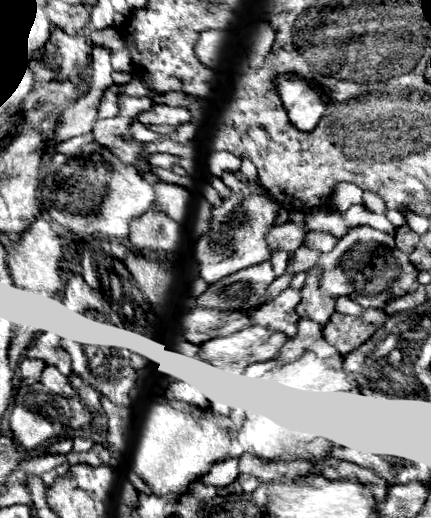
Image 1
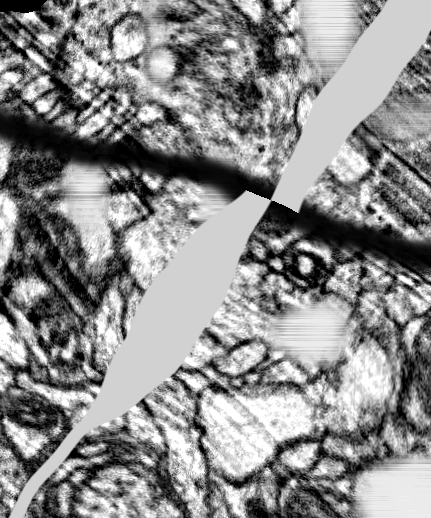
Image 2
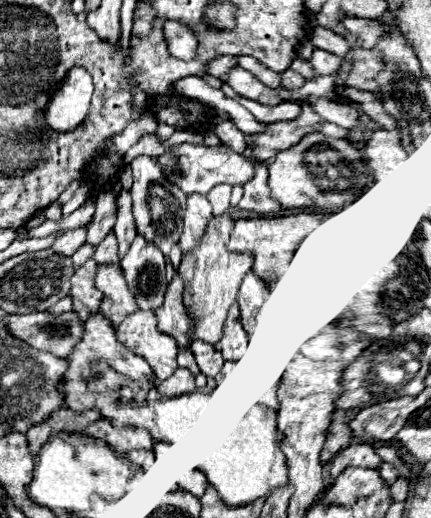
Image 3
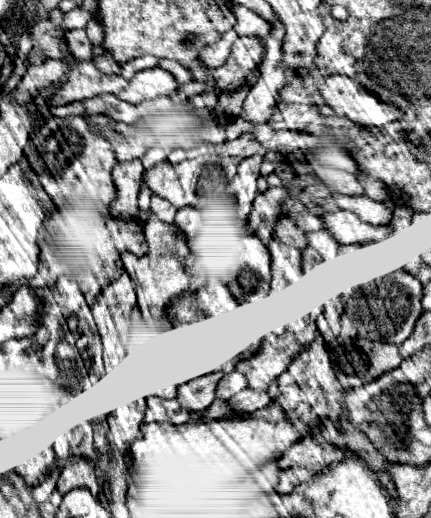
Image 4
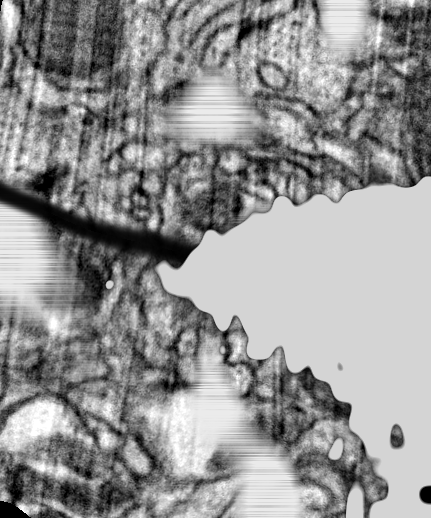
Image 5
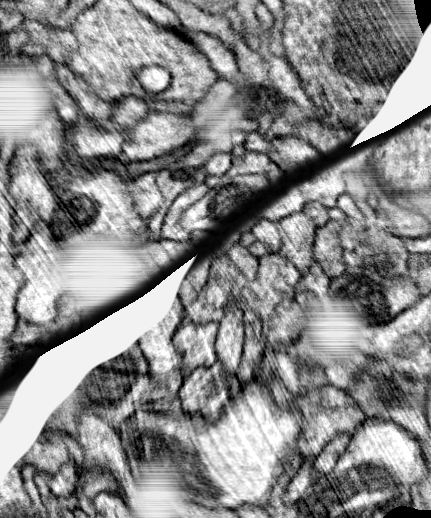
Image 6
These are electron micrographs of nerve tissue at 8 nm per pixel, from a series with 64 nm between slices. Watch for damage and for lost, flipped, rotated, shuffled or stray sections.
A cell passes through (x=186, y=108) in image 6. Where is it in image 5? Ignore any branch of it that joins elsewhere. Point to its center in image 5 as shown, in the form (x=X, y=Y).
(x=263, y=104)

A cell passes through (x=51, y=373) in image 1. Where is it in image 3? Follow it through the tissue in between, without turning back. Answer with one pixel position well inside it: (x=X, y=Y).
(x=383, y=420)

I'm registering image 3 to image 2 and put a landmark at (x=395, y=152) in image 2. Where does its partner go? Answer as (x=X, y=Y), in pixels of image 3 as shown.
(x=32, y=114)

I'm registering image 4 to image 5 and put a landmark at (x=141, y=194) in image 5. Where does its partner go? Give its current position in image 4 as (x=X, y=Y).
(x=285, y=165)

